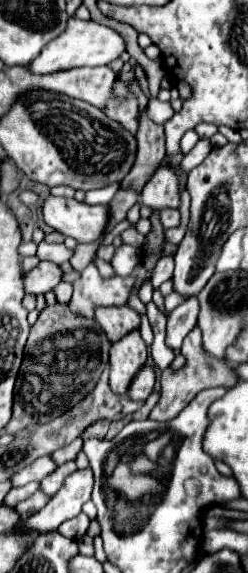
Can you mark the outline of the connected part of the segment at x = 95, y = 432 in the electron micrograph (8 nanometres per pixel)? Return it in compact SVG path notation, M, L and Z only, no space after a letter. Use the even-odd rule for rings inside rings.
M101 421L101 423L95 423L93 427L87 427L87 431L85 431L85 435L81 435L83 439L91 439L91 437L97 437L97 439L103 439L105 435L107 435L107 429L109 427L109 423L105 423L105 421Z

